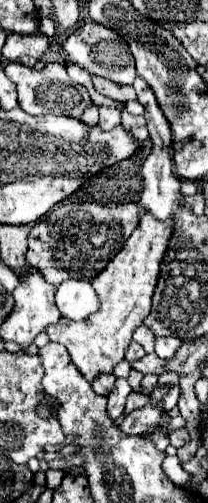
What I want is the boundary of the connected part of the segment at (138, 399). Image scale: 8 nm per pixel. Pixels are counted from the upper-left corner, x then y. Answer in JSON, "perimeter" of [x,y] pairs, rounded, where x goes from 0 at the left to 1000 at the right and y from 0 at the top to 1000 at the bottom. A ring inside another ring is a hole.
{"perimeter":[[[635,777],[606,797],[596,821],[615,823],[630,817],[663,813],[663,807],[692,807],[726,795],[673,779]]]}

